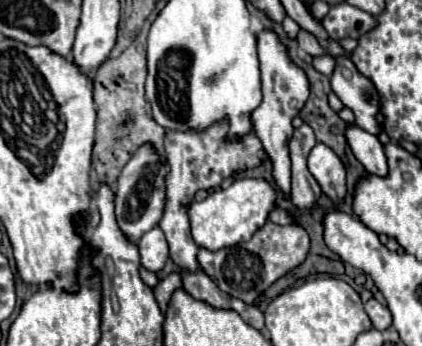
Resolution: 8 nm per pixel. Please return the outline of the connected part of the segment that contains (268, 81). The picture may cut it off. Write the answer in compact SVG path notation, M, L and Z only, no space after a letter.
M263 30L259 34L259 60L261 60L261 80L263 80L263 102L253 112L251 120L255 126L255 136L261 140L263 150L267 152L273 164L273 180L277 188L289 196L291 192L291 160L289 160L289 138L293 134L291 120L299 114L303 104L309 98L309 82L301 68L297 68L289 58L275 32Z

